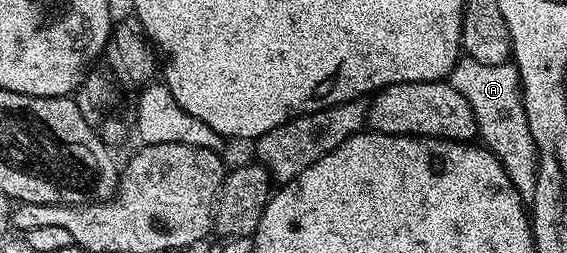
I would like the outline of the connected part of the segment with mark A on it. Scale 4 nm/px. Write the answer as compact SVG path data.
M462 56L449 74L448 80L458 92L466 96L471 111L474 112L477 135L481 143L506 168L511 183L526 204L534 196L537 183L537 146L526 120L523 95L520 89L520 75L513 63L502 65L484 64L467 56Z

